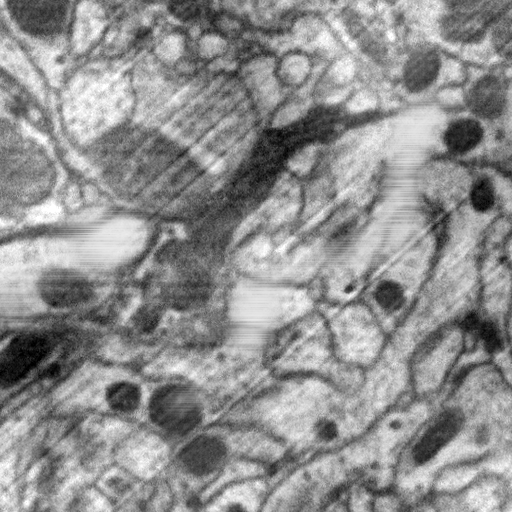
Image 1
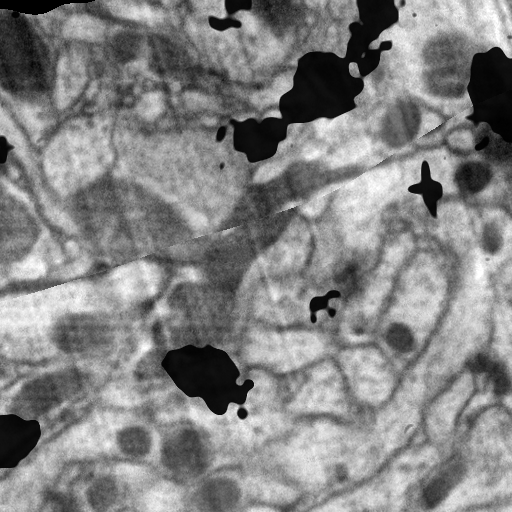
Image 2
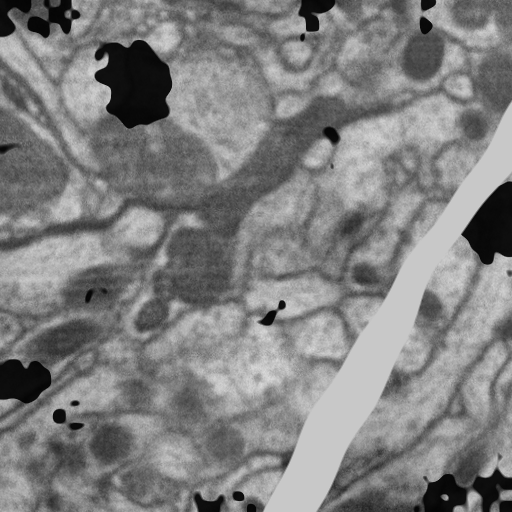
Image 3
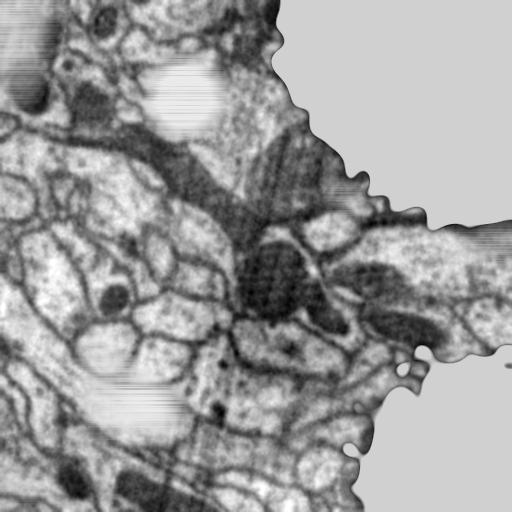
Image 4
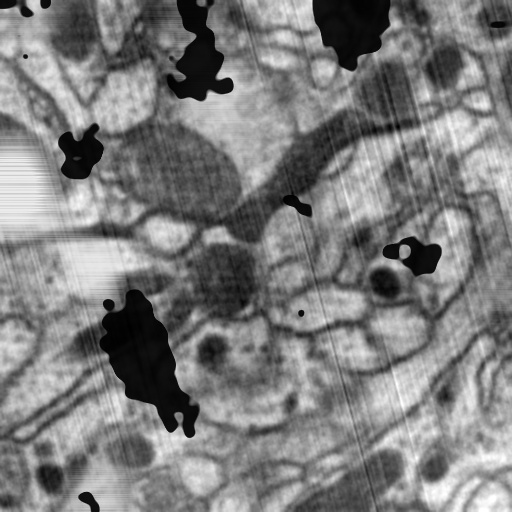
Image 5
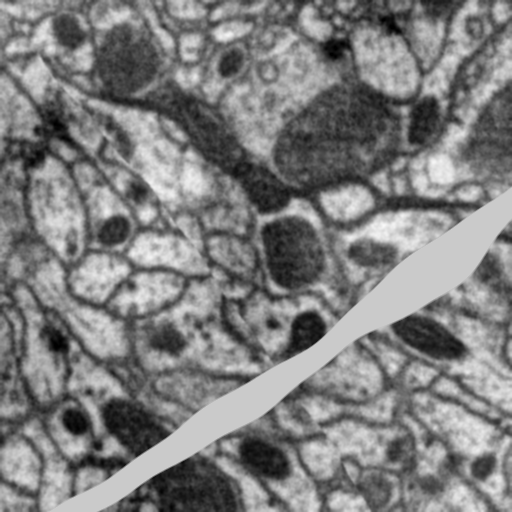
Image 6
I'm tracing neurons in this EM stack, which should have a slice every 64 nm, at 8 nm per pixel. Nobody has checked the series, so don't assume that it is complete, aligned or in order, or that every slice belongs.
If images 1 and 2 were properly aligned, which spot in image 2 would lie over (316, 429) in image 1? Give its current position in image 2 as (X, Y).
(327, 472)

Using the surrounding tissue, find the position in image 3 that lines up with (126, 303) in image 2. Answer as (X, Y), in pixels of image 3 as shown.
(127, 254)

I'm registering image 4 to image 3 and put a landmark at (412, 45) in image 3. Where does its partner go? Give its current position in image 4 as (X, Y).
(40, 82)

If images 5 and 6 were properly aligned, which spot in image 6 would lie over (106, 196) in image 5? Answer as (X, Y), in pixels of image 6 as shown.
(413, 169)

